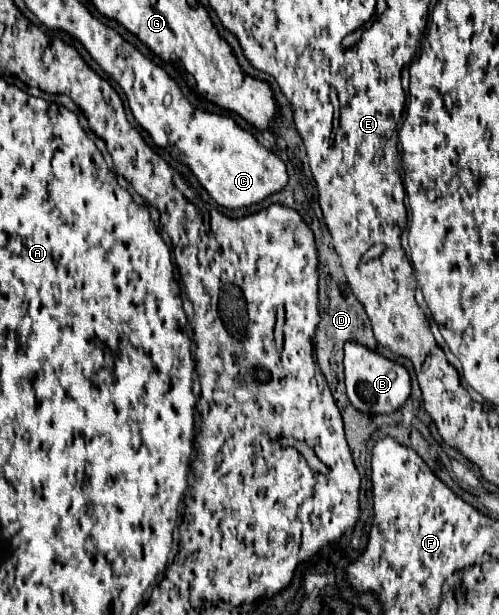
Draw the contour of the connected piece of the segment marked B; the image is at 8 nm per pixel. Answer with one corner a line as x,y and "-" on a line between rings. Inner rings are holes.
353,341
345,343
345,389
349,401
355,409
371,415
371,413
393,413
397,411
411,395
411,379
403,365
379,355
377,351
369,351
365,345
357,345

